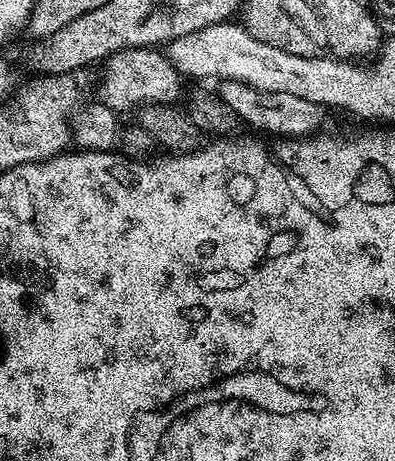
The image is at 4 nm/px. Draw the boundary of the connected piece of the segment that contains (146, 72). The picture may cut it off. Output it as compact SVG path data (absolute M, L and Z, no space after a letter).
M127 48L115 52L103 61L104 73L100 76L100 85L96 88L95 99L113 108L117 114L125 114L133 108L139 110L145 105L175 105L181 99L182 77L180 71L168 61L167 55L156 48Z

